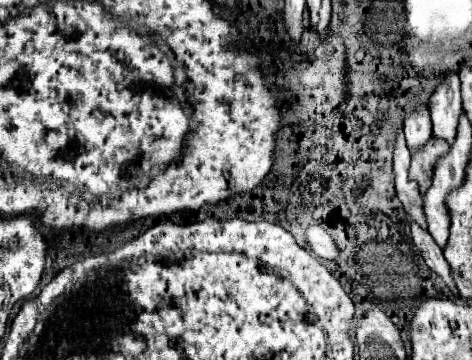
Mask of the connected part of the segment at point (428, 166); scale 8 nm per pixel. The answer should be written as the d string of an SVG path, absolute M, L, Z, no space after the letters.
M434 136L426 142L426 146L412 152L410 176L420 184L420 192L424 192L424 184L428 184L428 176L432 176L432 164L436 164L436 156L440 156L440 152L448 152L448 144Z

